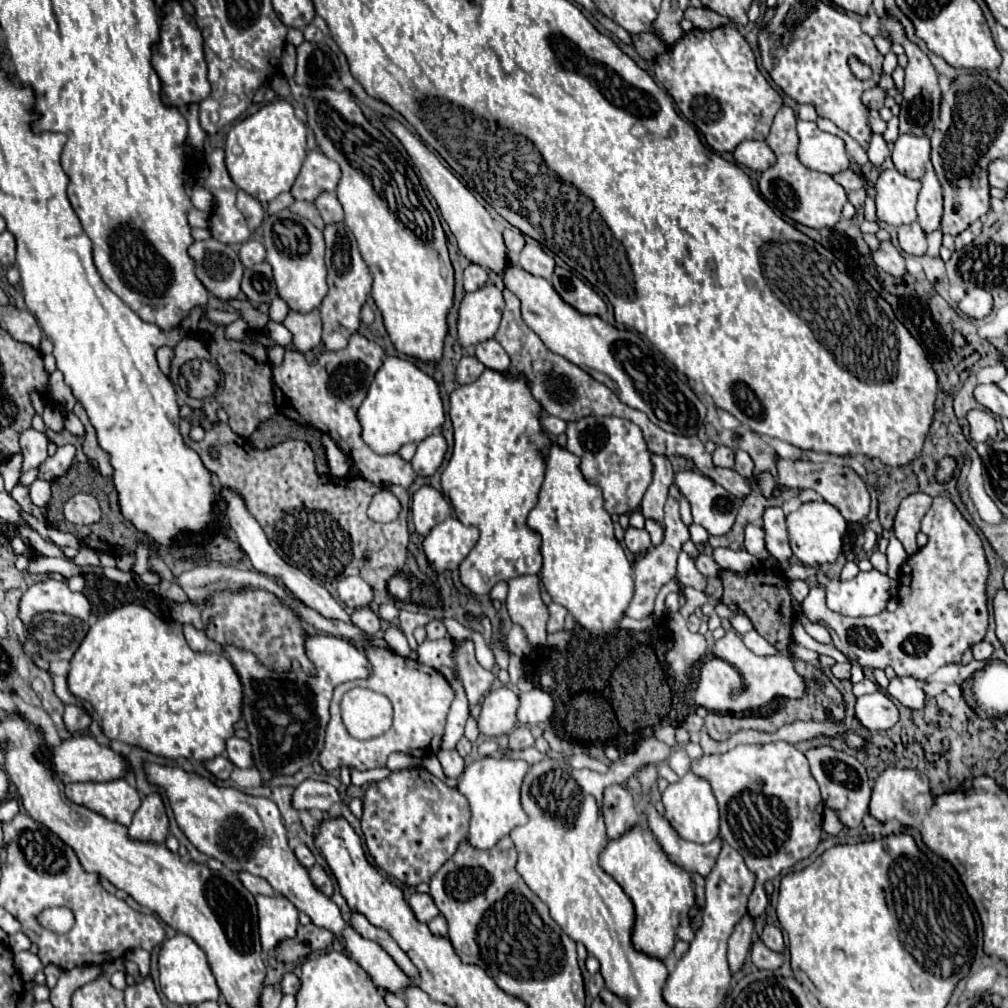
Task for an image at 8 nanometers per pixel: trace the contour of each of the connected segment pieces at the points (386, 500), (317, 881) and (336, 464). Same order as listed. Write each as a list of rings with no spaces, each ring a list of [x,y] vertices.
[[[380,492],[372,498],[370,506],[368,506],[368,516],[374,520],[374,522],[392,522],[398,518],[400,514],[400,502],[394,494],[390,492]]]
[[[314,864],[314,866],[310,868],[310,880],[314,882],[314,886],[316,886],[320,892],[324,892],[326,896],[332,896],[332,892],[334,892],[332,880],[330,880],[328,874],[322,870],[322,866]]]
[[[322,434],[322,444],[326,450],[326,460],[328,460],[328,468],[332,476],[344,478],[350,470],[350,462],[348,456],[336,446],[336,442],[332,442],[332,438],[328,438],[328,434]]]

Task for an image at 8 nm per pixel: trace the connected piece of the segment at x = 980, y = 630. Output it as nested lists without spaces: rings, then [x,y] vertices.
[[[936,496],[930,510],[922,520],[922,532],[928,536],[928,544],[920,548],[916,554],[908,556],[908,560],[900,568],[900,590],[898,590],[898,608],[894,612],[882,610],[870,618],[854,618],[848,620],[844,614],[836,614],[828,610],[824,600],[824,586],[814,586],[810,594],[804,598],[802,614],[810,622],[822,622],[832,628],[842,642],[848,642],[854,648],[856,660],[864,668],[880,668],[892,666],[898,676],[912,676],[916,680],[926,680],[944,664],[958,664],[968,648],[976,642],[984,640],[988,628],[988,608],[986,596],[986,578],[988,578],[988,562],[984,558],[980,536],[960,514],[956,504],[950,498]]]

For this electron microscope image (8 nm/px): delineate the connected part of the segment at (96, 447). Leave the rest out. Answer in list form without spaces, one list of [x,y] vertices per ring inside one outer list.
[[[76,402],[76,406],[74,406],[74,414],[82,420],[82,424],[84,424],[84,428],[86,428],[86,438],[84,438],[84,444],[82,444],[84,454],[98,464],[98,470],[102,470],[102,472],[112,472],[112,466],[110,466],[110,462],[108,462],[108,454],[104,454],[104,450],[100,450],[100,444],[98,444],[98,440],[96,440],[96,430],[94,430],[94,426],[90,424],[90,420],[88,420],[88,416],[86,416],[86,412],[84,412],[84,408],[82,408],[80,402]]]

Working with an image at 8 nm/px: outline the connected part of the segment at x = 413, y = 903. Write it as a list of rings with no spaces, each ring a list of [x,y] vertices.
[[[412,894],[408,904],[410,904],[414,916],[418,918],[418,922],[422,922],[422,924],[428,924],[432,918],[436,918],[440,914],[430,894]]]

